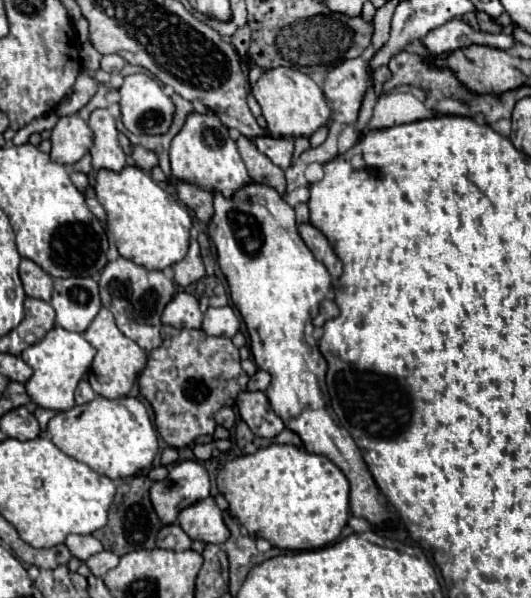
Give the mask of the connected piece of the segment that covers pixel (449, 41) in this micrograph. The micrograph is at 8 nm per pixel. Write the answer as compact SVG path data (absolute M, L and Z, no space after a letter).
M450 19L444 25L432 29L426 37L420 39L422 47L432 53L432 55L444 55L444 53L452 53L456 49L464 49L474 45L486 45L486 47L494 47L494 49L508 49L514 45L514 39L510 35L494 35L494 33L482 33L472 29L468 23L464 23L462 19Z

